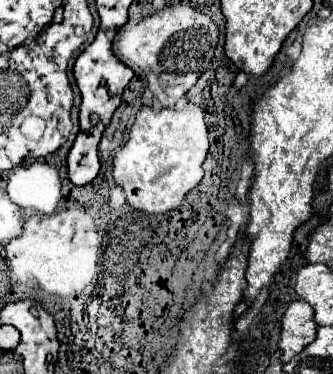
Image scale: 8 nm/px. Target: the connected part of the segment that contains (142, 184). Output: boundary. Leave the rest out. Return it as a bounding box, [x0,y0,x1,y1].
[113,103,209,215]

